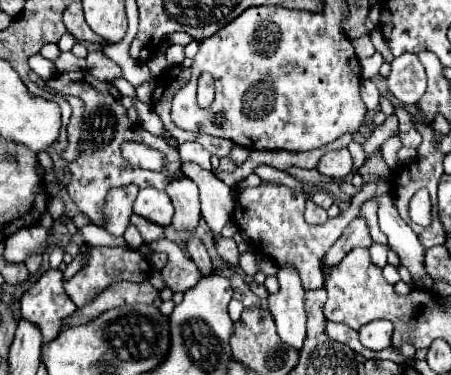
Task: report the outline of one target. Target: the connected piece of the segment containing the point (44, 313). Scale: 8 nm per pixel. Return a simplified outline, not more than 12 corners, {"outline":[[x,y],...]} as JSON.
{"outline":[[48,270],[24,294],[22,318],[42,332],[42,346],[74,314],[62,272]]}

